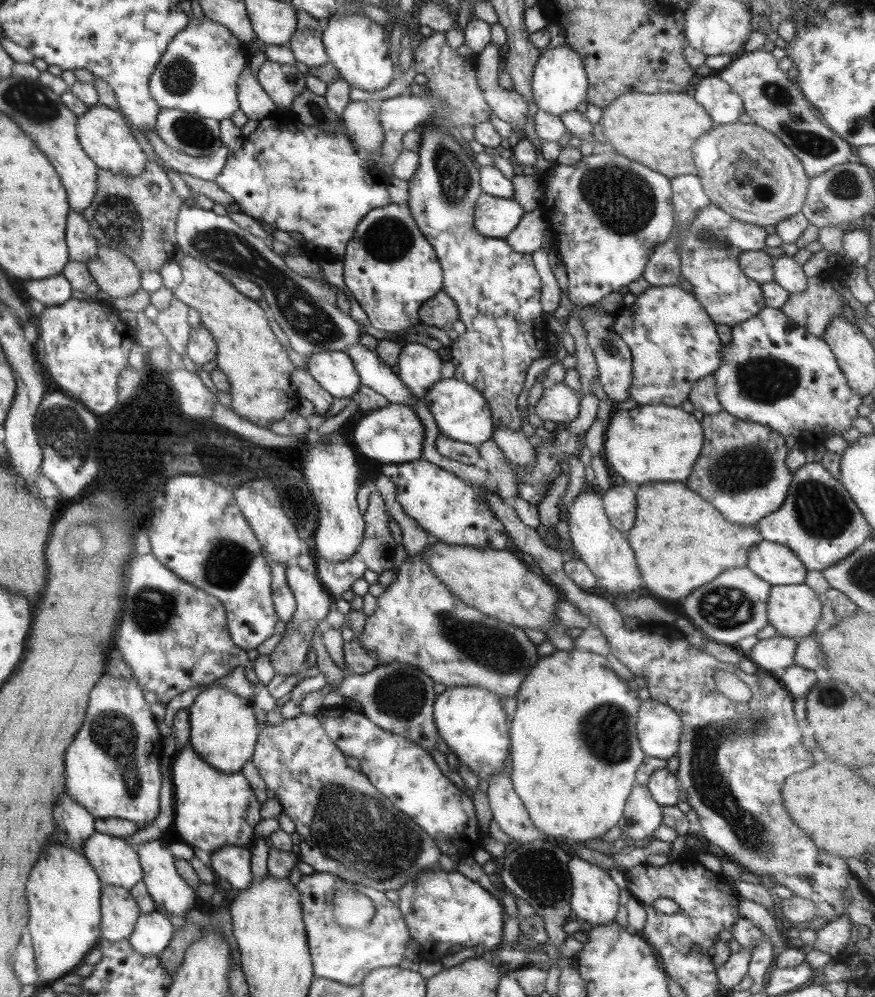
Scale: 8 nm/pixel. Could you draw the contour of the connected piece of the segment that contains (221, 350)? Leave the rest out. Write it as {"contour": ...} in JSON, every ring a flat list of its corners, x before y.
{"contour":[[178,255,176,258,180,264,181,282,174,286,172,296,186,304,189,308,197,310,202,325,210,332,216,344,215,362,229,383,228,393,230,394,230,409,255,424,266,428,267,424,281,420,285,412,294,410,297,407,297,394,292,388,290,372,294,369,293,364,287,357,287,351,277,341,277,338,267,325,265,312,259,305,250,298,239,294,225,277,210,269,206,264,187,255]]}

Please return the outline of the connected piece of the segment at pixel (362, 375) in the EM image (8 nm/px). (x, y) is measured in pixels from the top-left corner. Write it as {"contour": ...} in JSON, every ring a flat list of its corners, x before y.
{"contour":[[352,344,346,348,345,353,353,361,361,385,380,394,388,403,409,407,414,404,410,390,391,371,389,365,378,359,375,351,367,350,361,344]]}

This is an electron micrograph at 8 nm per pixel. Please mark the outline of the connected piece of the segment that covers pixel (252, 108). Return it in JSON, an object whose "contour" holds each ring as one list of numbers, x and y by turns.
{"contour":[[245,66,237,80,236,94,239,110,248,120,261,122,276,112,275,105,256,82,256,78,253,78,248,66]]}

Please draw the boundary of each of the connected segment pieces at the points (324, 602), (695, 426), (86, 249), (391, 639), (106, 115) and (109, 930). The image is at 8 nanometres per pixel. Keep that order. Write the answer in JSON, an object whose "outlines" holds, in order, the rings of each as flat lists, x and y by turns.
{"outlines":[[[295,561,290,563,285,569,285,583,291,591,295,600,295,608,289,622,286,622,282,632,282,638,276,647,268,656,273,672,277,674,290,675,299,672,303,668,303,661,306,653,309,651,311,636,314,635,315,629,320,620,331,609,333,600,330,595,323,589,321,583,316,578,314,571,307,572,296,565]],[[664,404,637,405,630,410,613,410,603,428,601,457,606,466,617,472,629,484,645,484,645,482,683,482,689,476,689,470,699,454,703,444,703,433,700,421,681,407]],[[69,212,65,226,65,242,67,242,68,260,86,263,96,258,98,242,89,232,88,222,81,212]],[[421,554,407,557,396,572,395,580,377,596,375,610,366,616,361,633,353,637,361,649,375,657,377,667,401,663,423,672,433,682,445,687,478,686,496,694,501,700,512,694,516,696,523,678,527,672,531,672,544,650,535,648,536,645,527,640,527,635,519,628,495,618,487,618,486,614,457,600,433,576,433,571,425,564]],[[95,104,95,106,87,108,87,112,78,118,76,135,84,153,99,169,115,175,135,177,143,173,143,169,148,163,141,147,131,135,127,122,117,111,101,104]],[[102,885,100,894,100,936,108,942,128,940,139,918,135,899,128,889]]]}

